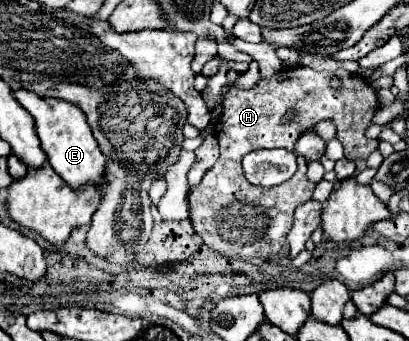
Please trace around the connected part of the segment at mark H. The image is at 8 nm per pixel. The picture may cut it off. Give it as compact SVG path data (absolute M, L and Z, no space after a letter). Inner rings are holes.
M302 66L288 68L284 72L278 72L272 78L260 78L254 88L248 88L248 90L232 88L226 94L222 106L224 106L224 112L222 112L222 116L218 118L218 122L214 126L214 134L220 142L220 158L218 158L216 166L212 166L204 174L202 182L190 190L190 222L192 222L194 230L198 230L198 224L268 224L270 226L270 220L284 220L284 210L294 210L294 206L304 204L306 200L312 198L312 192L314 192L316 184L306 178L308 162L301 156L297 157L297 171L288 182L284 182L276 188L262 188L262 186L250 184L244 178L240 162L242 162L244 154L248 154L252 150L286 148L286 150L292 152L298 136L302 132L306 132L308 128L312 128L316 122L326 120L326 118L334 120L334 124L336 124L336 137L343 144L345 158L350 158L350 160L364 158L366 160L368 154L378 148L378 140L370 140L370 138L364 136L364 130L372 124L370 120L372 120L372 116L378 108L376 92L364 82L364 78L352 76L342 68L338 72L314 72L312 68L302 68ZM334 76L338 76L340 82L342 82L340 90L332 88L332 78ZM290 110L294 112L294 118L290 122L282 122L284 114L290 112Z

